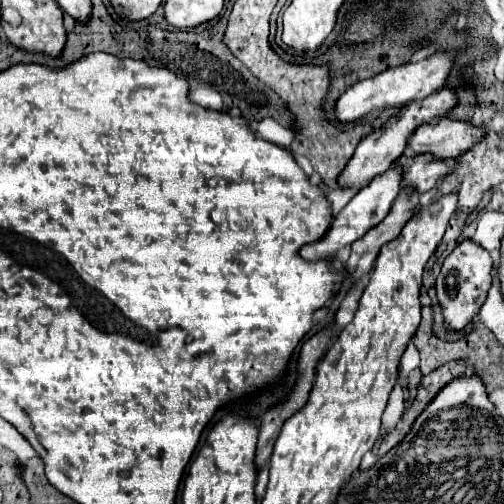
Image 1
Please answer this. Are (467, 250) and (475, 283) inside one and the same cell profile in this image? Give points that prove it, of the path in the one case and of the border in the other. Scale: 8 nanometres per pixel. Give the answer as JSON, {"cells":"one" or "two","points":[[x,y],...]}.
{"cells":"one","points":[[479,274]]}

